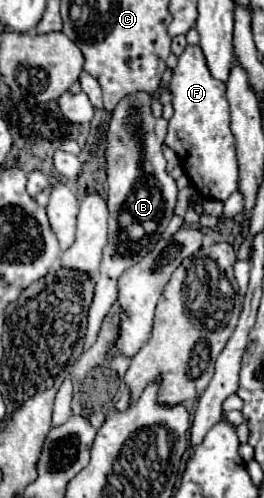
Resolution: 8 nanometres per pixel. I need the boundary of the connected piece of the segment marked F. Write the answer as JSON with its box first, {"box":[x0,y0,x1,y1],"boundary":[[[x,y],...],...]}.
{"box":[165,45,239,201],"boundary":[[[187,45],[179,55],[179,63],[173,69],[169,93],[173,97],[173,117],[169,119],[165,145],[173,149],[185,163],[185,175],[203,199],[227,201],[229,195],[239,187],[237,145],[229,129],[225,83],[211,75],[199,45]]]}

